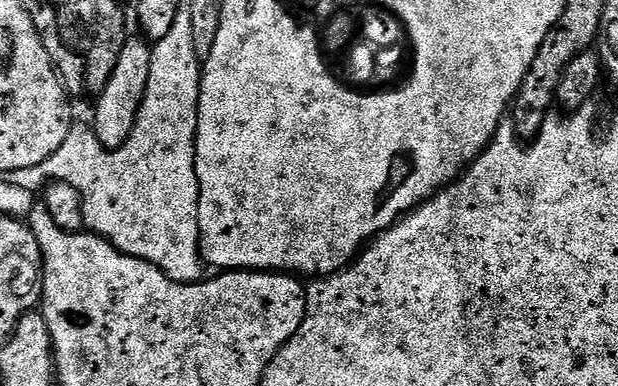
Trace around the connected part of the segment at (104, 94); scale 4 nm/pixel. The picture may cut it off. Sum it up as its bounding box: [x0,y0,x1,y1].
[91,38,151,148]

